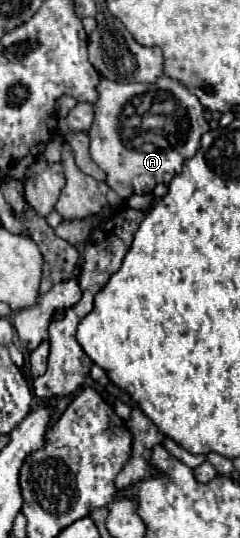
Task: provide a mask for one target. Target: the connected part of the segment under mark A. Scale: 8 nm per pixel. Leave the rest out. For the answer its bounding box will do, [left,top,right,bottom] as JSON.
[89,78,209,196]

